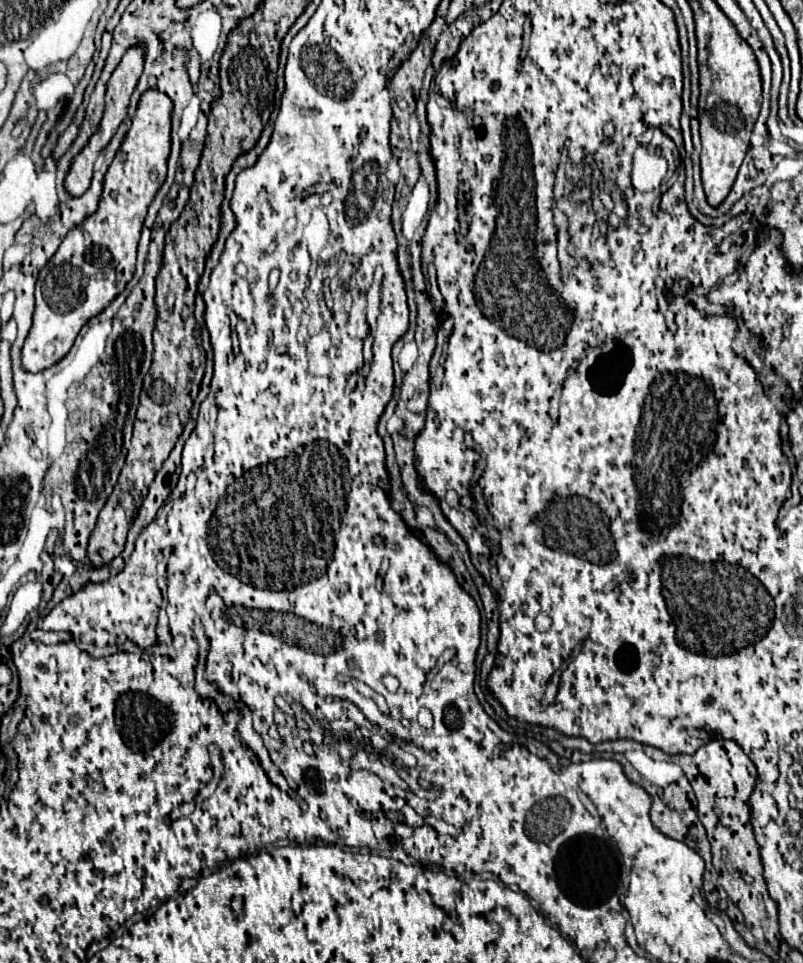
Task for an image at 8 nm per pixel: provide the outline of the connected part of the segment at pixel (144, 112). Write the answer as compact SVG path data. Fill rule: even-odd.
M148 89L146 93L142 93L142 97L138 101L138 109L132 119L132 125L120 145L118 155L114 157L112 165L106 171L98 209L90 217L86 217L86 221L82 221L80 225L70 229L70 233L64 237L64 241L60 243L54 257L46 263L46 267L38 275L34 323L24 341L22 355L20 355L22 371L38 373L38 371L44 371L46 367L52 367L54 363L58 363L70 351L82 325L90 317L96 317L118 293L124 291L126 283L132 279L134 265L136 265L136 245L140 239L140 229L142 229L144 217L146 217L148 205L166 179L166 161L170 155L170 119L172 119L172 101L170 101L170 97L166 97L166 93L160 93L154 89ZM68 263L74 267L80 267L82 271L68 271Z

